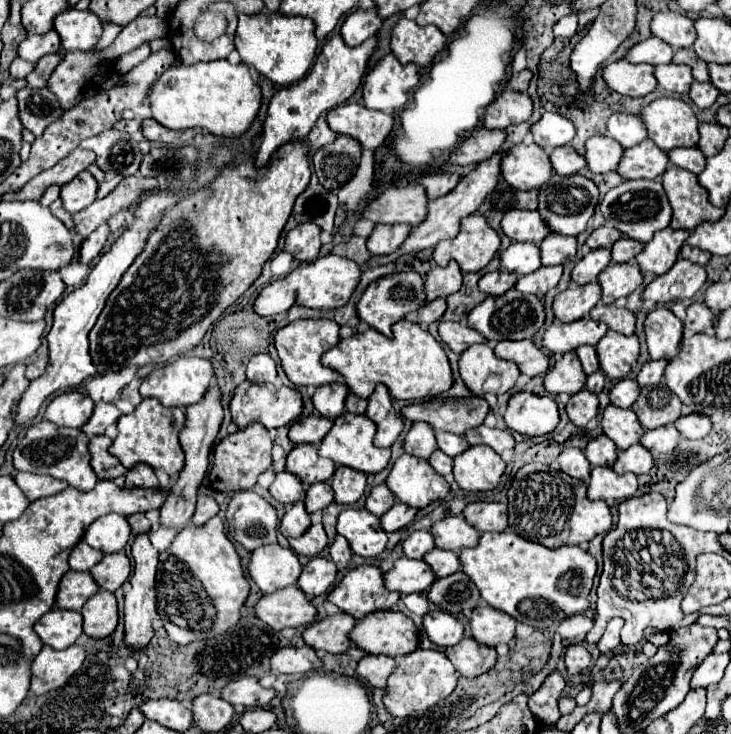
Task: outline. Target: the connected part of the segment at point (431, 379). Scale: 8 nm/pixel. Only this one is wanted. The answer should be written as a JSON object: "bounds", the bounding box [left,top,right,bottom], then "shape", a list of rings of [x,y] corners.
{"bounds":[322,319,454,401],"shape":[[[406,319],[394,325],[394,333],[396,339],[388,339],[374,329],[354,333],[350,339],[340,339],[334,349],[324,353],[322,363],[338,369],[350,391],[364,399],[372,395],[378,383],[384,383],[394,399],[430,401],[432,397],[436,399],[446,393],[454,385],[454,379],[444,347],[418,323],[410,323]]]}

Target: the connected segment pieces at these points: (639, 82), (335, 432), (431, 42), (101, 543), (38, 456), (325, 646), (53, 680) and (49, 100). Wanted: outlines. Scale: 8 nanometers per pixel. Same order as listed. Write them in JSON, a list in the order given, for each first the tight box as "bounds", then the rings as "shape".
[{"bounds":[604,59,656,97],"shape":[[[620,59],[604,67],[604,79],[610,89],[628,97],[644,97],[656,89],[654,65],[630,63]]]},{"bounds":[318,413,390,473],"shape":[[[354,413],[340,415],[334,421],[332,429],[328,431],[326,439],[322,439],[322,443],[318,447],[318,455],[332,459],[336,465],[346,465],[346,467],[352,467],[362,473],[378,473],[388,465],[390,449],[374,447],[374,443],[372,443],[374,433],[376,433],[376,427],[370,419],[366,419],[366,415],[354,415]]]},{"bounds":[392,17,446,67],"shape":[[[400,17],[392,29],[392,53],[400,63],[416,63],[418,67],[430,67],[434,57],[446,47],[446,37],[438,27],[420,27],[416,21]]]},{"bounds":[84,513,130,553],"shape":[[[116,513],[96,519],[86,529],[86,535],[84,535],[84,541],[102,553],[122,551],[128,539],[130,539],[130,525],[126,517],[116,515]]]},{"bounds":[14,419,98,491],"shape":[[[46,419],[28,427],[24,439],[14,449],[14,467],[18,471],[36,475],[54,475],[80,491],[90,491],[98,483],[98,477],[90,465],[88,437],[82,433],[82,429],[62,429]]]},{"bounds":[302,613,356,655],"shape":[[[336,613],[336,615],[328,615],[326,619],[316,621],[314,625],[306,627],[302,637],[316,651],[340,655],[340,653],[346,653],[348,647],[352,645],[348,635],[354,629],[354,625],[356,625],[356,619],[352,615]]]},{"bounds":[30,643,86,695],"shape":[[[74,643],[62,651],[44,645],[32,663],[30,691],[36,695],[44,695],[62,687],[82,667],[84,659],[86,649],[82,645]]]},{"bounds":[16,87,62,135],"shape":[[[24,87],[16,93],[16,99],[22,125],[34,135],[42,135],[42,131],[62,115],[62,107],[50,89]]]}]

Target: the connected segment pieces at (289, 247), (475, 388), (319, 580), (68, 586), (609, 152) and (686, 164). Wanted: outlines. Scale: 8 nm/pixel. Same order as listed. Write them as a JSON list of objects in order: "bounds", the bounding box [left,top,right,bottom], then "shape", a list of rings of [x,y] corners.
[{"bounds":[284,223,320,261],"shape":[[[302,223],[294,227],[288,237],[284,251],[288,251],[298,261],[314,261],[320,251],[320,231],[314,223]]]},{"bounds":[458,345,520,395],"shape":[[[490,345],[468,347],[468,351],[460,355],[458,367],[460,377],[474,395],[506,393],[516,385],[520,377],[516,363],[496,357]]]},{"bounds":[298,557,336,599],"shape":[[[312,557],[298,579],[298,587],[312,599],[318,595],[324,595],[336,581],[336,565],[330,559],[324,557]]]},{"bounds":[56,571,98,611],"shape":[[[68,571],[62,581],[56,595],[56,605],[60,609],[76,609],[80,611],[82,605],[98,591],[98,583],[88,571]]]},{"bounds":[586,135,624,173],"shape":[[[596,135],[586,141],[586,163],[592,173],[616,171],[624,157],[624,147],[608,135]]]},{"bounds":[668,147,706,175],"shape":[[[678,147],[678,149],[668,151],[668,157],[670,157],[670,163],[674,163],[682,169],[688,169],[696,175],[700,175],[706,167],[706,157],[698,147],[688,147],[688,149]]]}]

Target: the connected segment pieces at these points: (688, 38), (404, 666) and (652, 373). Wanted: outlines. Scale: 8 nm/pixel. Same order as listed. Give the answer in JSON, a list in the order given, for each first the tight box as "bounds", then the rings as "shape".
[{"bounds":[652,11,696,49],"shape":[[[674,11],[654,15],[652,33],[654,33],[654,37],[672,45],[672,49],[692,47],[692,43],[696,39],[694,21],[682,13],[674,13]]]},{"bounds":[384,649,456,717],"shape":[[[416,649],[414,653],[404,655],[402,659],[396,659],[396,661],[398,661],[398,667],[394,675],[390,675],[386,695],[384,695],[384,705],[396,717],[406,717],[406,715],[412,715],[414,711],[432,707],[436,701],[448,697],[456,687],[454,665],[440,651]]]},{"bounds":[638,359,668,387],"shape":[[[660,359],[660,361],[648,361],[640,373],[638,373],[638,383],[644,387],[644,385],[658,385],[664,377],[664,369],[666,369],[668,361],[666,359]]]}]

